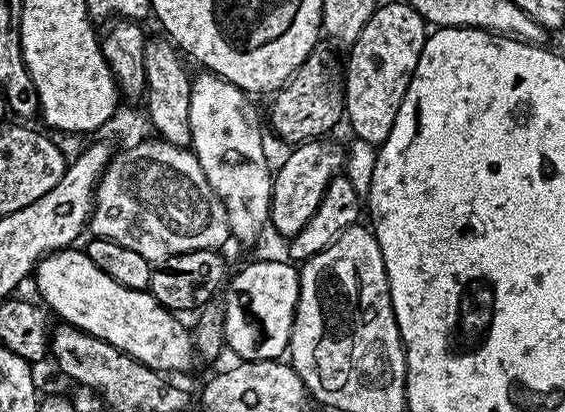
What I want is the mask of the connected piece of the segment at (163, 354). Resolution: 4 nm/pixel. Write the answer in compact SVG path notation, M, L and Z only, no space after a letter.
M68 247L47 254L35 266L34 281L40 295L43 296L42 304L54 316L56 313L60 322L72 325L74 329L80 329L83 333L117 347L130 355L134 361L139 361L150 369L157 369L164 375L171 375L171 372L179 373L191 364L196 364L197 354L192 330L188 326L186 329L175 318L178 316L172 310L166 309L147 289L130 289L117 283L117 279L109 279L109 275L105 275L105 271L101 271L101 267L97 267L97 263L93 263L93 259L89 259L89 255L82 248Z

